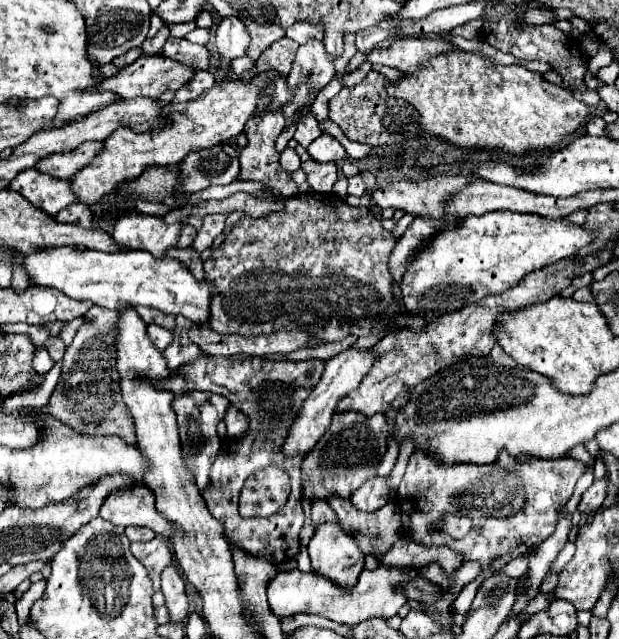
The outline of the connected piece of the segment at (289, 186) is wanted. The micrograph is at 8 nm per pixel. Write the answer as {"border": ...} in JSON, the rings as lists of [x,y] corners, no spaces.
{"border":[[[268,83],[268,87],[264,87],[262,91],[262,97],[260,97],[260,107],[256,109],[256,115],[252,115],[252,119],[248,121],[244,133],[248,137],[248,143],[246,147],[242,147],[240,151],[240,175],[244,175],[242,181],[262,181],[266,183],[274,195],[280,195],[280,197],[292,197],[292,195],[298,195],[300,187],[292,181],[290,173],[282,169],[280,165],[280,155],[274,147],[274,141],[278,139],[280,131],[286,127],[286,117],[282,113],[282,109],[274,109],[274,111],[264,111],[268,107],[268,103],[272,101],[272,83]]]}

